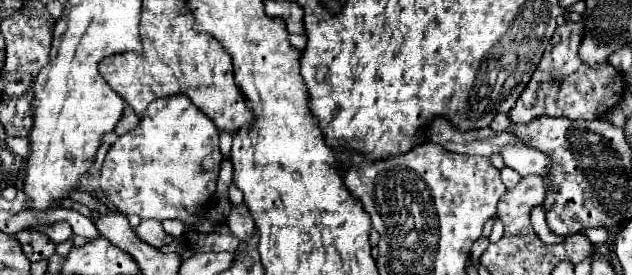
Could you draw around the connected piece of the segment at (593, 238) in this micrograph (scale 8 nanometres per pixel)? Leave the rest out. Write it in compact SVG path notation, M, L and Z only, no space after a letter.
M603 227L583 229L581 232L588 237L592 244L606 243L608 238L608 231Z

